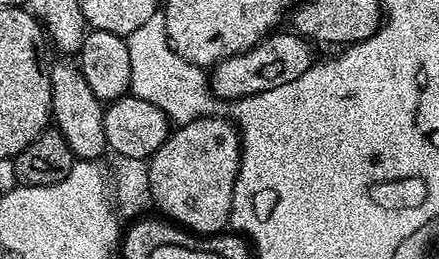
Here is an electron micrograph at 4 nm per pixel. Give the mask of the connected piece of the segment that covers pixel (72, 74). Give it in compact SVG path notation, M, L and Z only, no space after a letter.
M59 60L63 62L50 63L51 75L51 117L54 129L61 136L65 136L65 144L75 154L76 159L102 159L102 154L107 150L105 140L105 124L103 123L104 103L89 88L83 73L79 71L78 65L71 60Z

